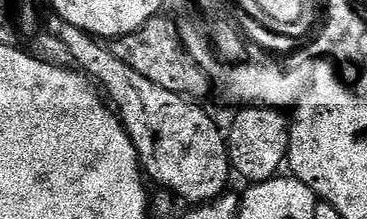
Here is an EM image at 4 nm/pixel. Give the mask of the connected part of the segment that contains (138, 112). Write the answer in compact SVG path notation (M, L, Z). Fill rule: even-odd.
M55 18L52 21L52 34L67 47L68 54L76 60L74 63L102 89L119 119L123 121L123 128L139 155L139 163L150 179L152 176L157 183L172 188L181 199L191 200L187 202L211 200L228 189L227 179L233 176L233 169L231 160L227 157L227 141L221 128L215 125L214 118L203 109L202 103L181 94L173 94L173 90L165 90L165 86L157 86L157 82L149 82L145 74L137 74L133 66L125 66L125 62L121 62L121 58L117 58L117 54L113 54L102 39L90 36L64 20Z

